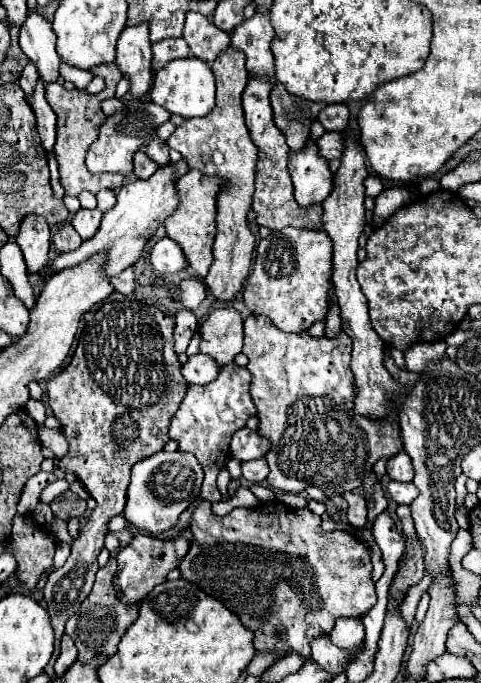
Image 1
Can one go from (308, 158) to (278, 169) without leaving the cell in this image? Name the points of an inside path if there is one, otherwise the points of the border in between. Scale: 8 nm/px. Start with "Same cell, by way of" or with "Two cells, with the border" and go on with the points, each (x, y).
Two cells, with the border (293, 151), (288, 168), (296, 202), (304, 208), (312, 207), (314, 204), (322, 205)

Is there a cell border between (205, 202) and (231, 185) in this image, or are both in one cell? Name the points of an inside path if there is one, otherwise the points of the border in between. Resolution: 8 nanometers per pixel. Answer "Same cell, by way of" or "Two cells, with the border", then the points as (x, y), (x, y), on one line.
Two cells, with the border (190, 170), (199, 170), (204, 176), (216, 177), (221, 180), (221, 190), (216, 200), (217, 234), (213, 245), (213, 262), (208, 275), (203, 280)

